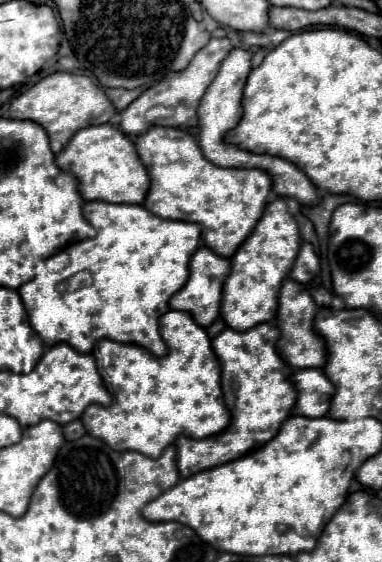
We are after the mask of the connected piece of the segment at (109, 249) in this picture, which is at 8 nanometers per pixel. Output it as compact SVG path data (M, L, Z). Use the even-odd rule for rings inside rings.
M99 200L85 202L83 216L97 230L97 236L75 242L51 258L39 260L35 278L19 288L31 328L41 336L47 348L65 342L77 352L91 352L95 342L109 338L121 344L137 344L155 358L163 356L167 346L159 336L157 322L161 314L169 312L169 298L181 290L189 278L189 258L201 242L199 226L193 222L163 220L141 204L109 204ZM73 276L79 281L78 290L69 290L65 284L65 280Z

